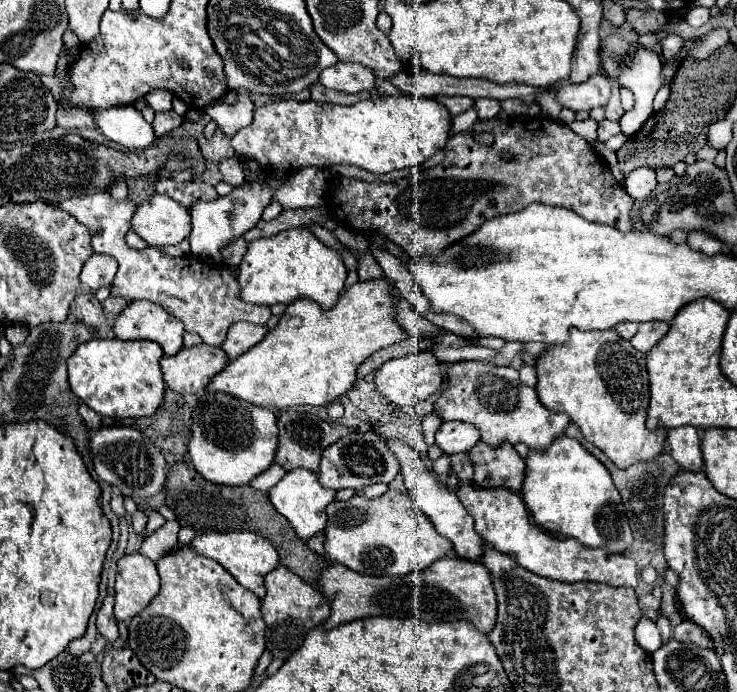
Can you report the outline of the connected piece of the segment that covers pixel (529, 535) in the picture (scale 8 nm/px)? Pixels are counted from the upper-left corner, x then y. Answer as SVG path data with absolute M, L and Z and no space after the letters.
M472 484L458 486L458 498L474 518L476 532L502 554L508 554L516 564L530 570L532 574L560 580L560 582L600 582L608 586L630 586L638 584L636 562L626 554L604 552L604 548L588 548L574 538L560 538L542 532L526 510L524 500L508 488L476 488Z

